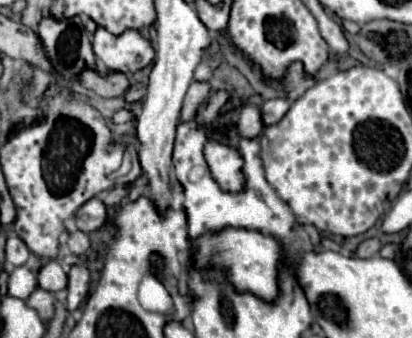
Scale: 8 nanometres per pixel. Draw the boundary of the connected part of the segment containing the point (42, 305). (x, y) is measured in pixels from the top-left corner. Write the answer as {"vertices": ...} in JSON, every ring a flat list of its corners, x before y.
{"vertices":[[36,288,36,290,30,294,30,298,26,300,26,304,28,304,30,308,34,308,44,322,48,322,48,320,52,320,52,316,54,316,56,296,54,296,52,292,46,292,46,290,42,290,42,288]]}

